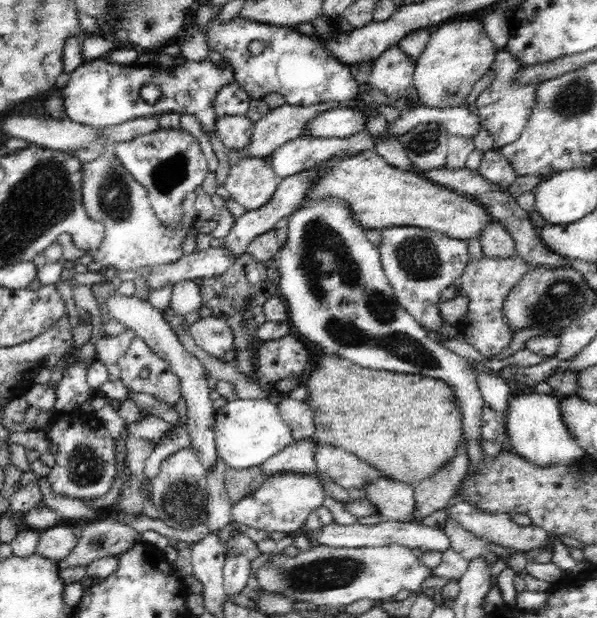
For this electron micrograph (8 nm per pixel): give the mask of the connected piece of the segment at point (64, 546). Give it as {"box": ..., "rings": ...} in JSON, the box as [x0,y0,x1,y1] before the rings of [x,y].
{"box":[35,524,78,562],"rings":[[[60,524],[40,530],[40,541],[35,554],[50,559],[52,562],[68,557],[78,541],[72,530],[70,524]]]}

